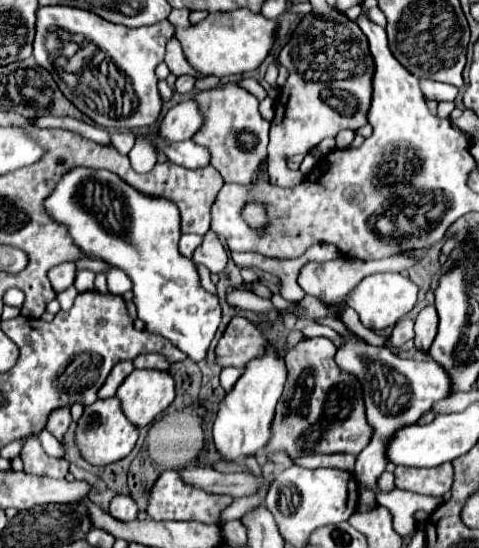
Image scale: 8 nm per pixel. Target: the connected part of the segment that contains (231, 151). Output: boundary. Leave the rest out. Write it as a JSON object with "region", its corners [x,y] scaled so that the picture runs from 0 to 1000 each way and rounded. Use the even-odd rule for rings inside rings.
{"region":[[[474,150],[461,161],[441,161],[411,168],[403,179],[415,190],[415,204],[424,204],[424,230],[403,248],[407,263],[424,263],[441,274],[441,303],[449,303],[470,332],[503,332],[524,336],[541,310],[545,292],[557,285],[562,263],[562,223],[541,208],[541,182],[516,168],[495,150]],[[503,241],[532,245],[537,263],[524,274],[511,274],[495,263]]]}

